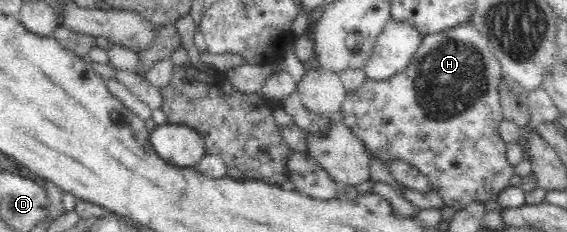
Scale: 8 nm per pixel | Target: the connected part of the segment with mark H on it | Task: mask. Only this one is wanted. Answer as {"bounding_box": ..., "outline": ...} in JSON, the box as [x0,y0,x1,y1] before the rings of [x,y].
{"bounding_box":[339,19,513,211],"outline":[[[468,19],[461,21],[460,24],[454,25],[453,28],[443,29],[438,33],[429,33],[423,36],[421,45],[417,49],[415,57],[410,65],[404,70],[400,70],[392,74],[389,78],[380,80],[367,78],[363,85],[358,87],[356,91],[346,92],[343,99],[339,120],[346,124],[358,139],[362,140],[364,147],[368,153],[374,153],[380,159],[386,160],[404,160],[412,166],[418,168],[420,172],[426,174],[429,179],[431,189],[439,194],[445,205],[452,206],[456,211],[464,207],[468,203],[472,203],[474,199],[478,199],[483,203],[488,200],[497,200],[497,198],[510,186],[510,179],[513,175],[513,166],[507,160],[507,143],[501,140],[499,134],[499,125],[503,120],[503,111],[501,108],[498,84],[504,75],[500,68],[498,59],[494,56],[489,41],[474,27],[474,24]]]}

